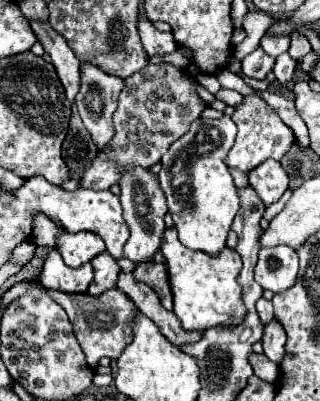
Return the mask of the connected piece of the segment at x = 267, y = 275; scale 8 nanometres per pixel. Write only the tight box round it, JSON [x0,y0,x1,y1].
[255,245,299,293]

